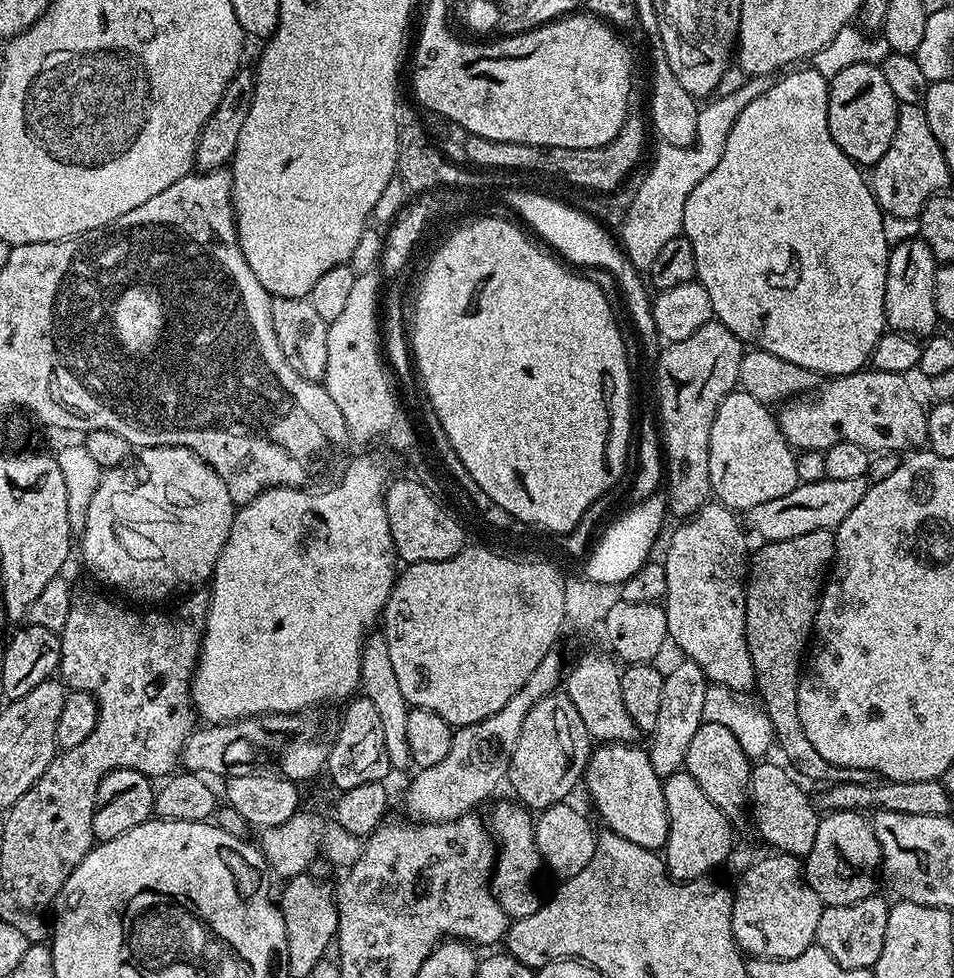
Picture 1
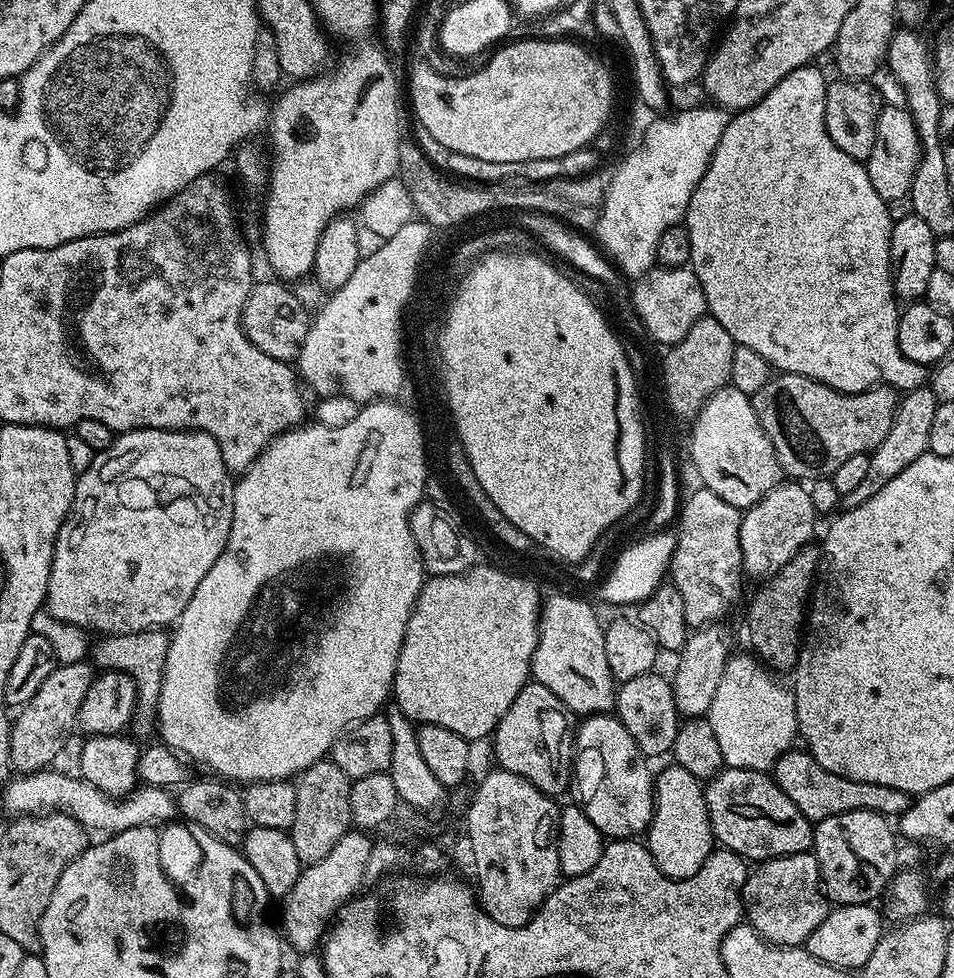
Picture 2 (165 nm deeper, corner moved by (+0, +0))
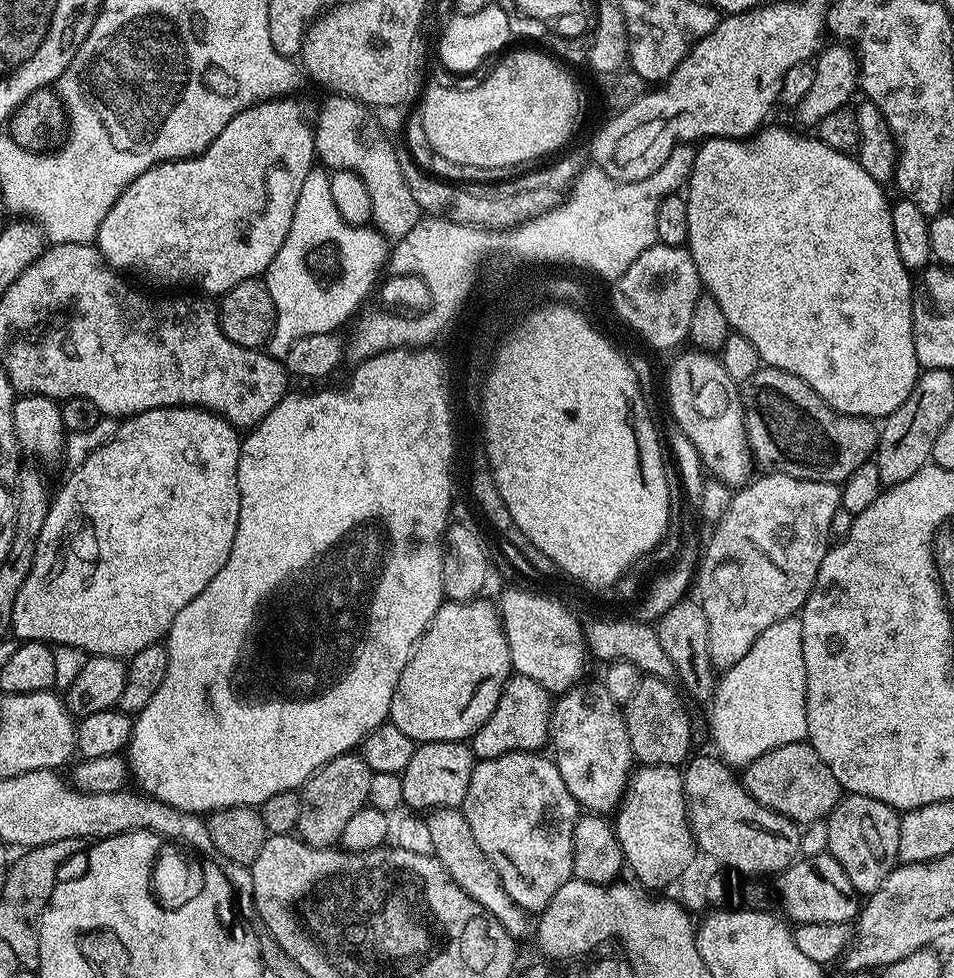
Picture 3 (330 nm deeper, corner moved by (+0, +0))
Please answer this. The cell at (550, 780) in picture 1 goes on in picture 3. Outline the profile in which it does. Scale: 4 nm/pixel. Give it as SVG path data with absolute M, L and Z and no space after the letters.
M519 674L513 675L505 684L502 694L498 698L498 706L494 714L470 737L472 755L477 761L493 760L499 756L505 756L511 752L540 752L543 744L547 745L550 740L550 725L552 722L552 710L554 707L553 697L534 678L526 678Z

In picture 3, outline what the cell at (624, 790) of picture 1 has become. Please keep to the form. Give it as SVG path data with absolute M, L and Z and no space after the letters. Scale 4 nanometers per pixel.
M603 686L584 687L570 688L555 701L550 725L550 744L551 747L556 747L554 759L562 774L562 782L566 782L566 790L570 790L577 805L592 814L612 814L625 799L634 771L632 747L626 734L626 722L621 705L616 704L614 698L610 698Z

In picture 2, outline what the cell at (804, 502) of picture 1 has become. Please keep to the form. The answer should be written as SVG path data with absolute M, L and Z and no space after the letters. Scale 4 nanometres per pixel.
M921 386L913 392L903 393L902 399L896 407L890 434L886 434L886 438L870 454L870 467L865 480L858 486L858 490L843 497L842 504L845 509L858 506L862 502L866 502L866 498L878 494L878 490L882 490L882 486L886 486L886 482L890 482L890 478L898 478L898 474L902 474L902 470L906 470L906 466L910 466L910 462L914 462L928 452L930 426L934 426L936 405L937 402L931 387Z

